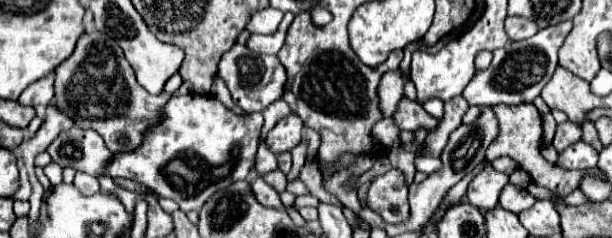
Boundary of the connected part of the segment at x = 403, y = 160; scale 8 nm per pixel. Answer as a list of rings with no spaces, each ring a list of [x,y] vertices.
[[[402,144],[392,146],[390,148],[390,154],[388,154],[388,160],[390,160],[392,168],[400,170],[406,176],[406,182],[412,184],[416,170],[414,170],[414,164],[410,164],[410,150],[404,150]]]

